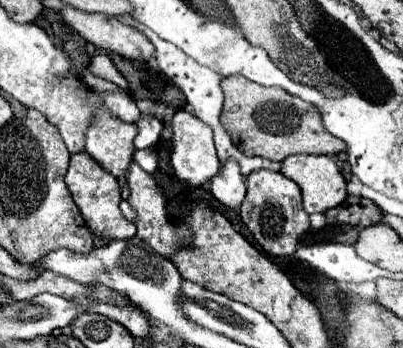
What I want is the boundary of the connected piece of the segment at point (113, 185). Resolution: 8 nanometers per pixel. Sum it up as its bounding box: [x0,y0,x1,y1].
[65,151,135,239]

